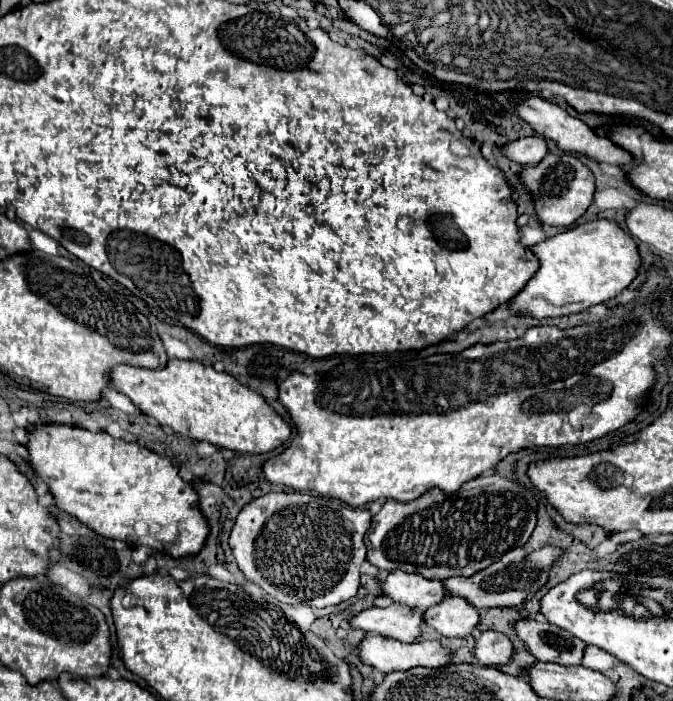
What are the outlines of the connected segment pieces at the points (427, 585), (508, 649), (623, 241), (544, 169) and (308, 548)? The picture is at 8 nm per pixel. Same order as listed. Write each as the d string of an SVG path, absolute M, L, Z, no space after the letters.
M396 570L380 582L382 596L388 596L392 602L410 606L410 608L430 608L438 604L446 592L440 580L428 580L420 574L406 574Z
M484 630L480 638L476 638L472 654L480 660L482 666L502 666L510 662L512 650L514 648L504 634L496 630Z
M608 220L574 226L568 232L530 246L530 250L536 254L540 268L514 300L508 302L508 310L516 316L530 316L536 320L586 312L590 306L618 296L636 278L640 264L632 238L624 234L618 224Z
M546 154L542 162L536 166L524 166L516 180L528 188L530 194L534 194L534 202L538 206L544 206L542 212L538 212L538 220L542 224L550 226L570 226L574 224L590 206L594 196L594 176L592 172L572 154Z
M270 492L242 508L230 534L230 548L246 580L258 584L278 602L328 608L356 596L360 586L360 566L366 560L364 536L368 530L368 510L350 508L336 500L326 502L324 498L308 492Z

